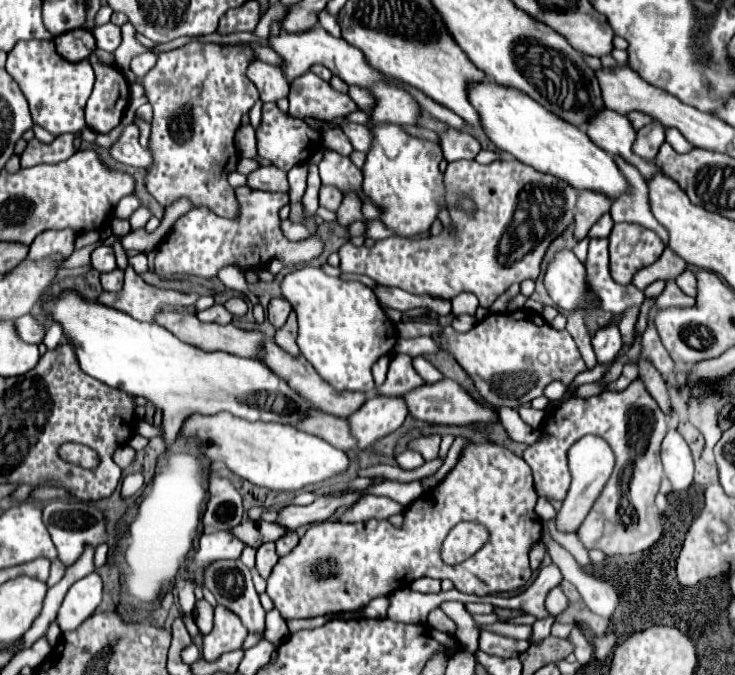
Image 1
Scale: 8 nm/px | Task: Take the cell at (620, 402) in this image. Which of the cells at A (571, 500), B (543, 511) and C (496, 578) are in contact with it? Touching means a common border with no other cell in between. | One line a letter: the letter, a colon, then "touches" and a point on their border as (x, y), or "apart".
A: touches (571, 474)
B: touches (547, 498)
C: touches (532, 476)

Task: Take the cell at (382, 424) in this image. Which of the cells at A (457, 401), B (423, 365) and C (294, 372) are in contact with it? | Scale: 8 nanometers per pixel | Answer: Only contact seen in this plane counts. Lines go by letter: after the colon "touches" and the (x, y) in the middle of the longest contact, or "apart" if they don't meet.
A: touches (406, 404)
B: apart
C: touches (359, 408)

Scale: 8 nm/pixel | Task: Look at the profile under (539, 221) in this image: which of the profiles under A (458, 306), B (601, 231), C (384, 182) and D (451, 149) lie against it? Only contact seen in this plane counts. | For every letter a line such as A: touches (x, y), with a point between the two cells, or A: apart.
A: touches (468, 292)
B: apart
C: touches (445, 185)
D: touches (462, 159)

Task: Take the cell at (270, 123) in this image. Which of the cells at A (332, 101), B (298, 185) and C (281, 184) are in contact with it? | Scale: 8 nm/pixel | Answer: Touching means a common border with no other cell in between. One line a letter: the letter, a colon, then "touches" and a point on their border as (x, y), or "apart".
A: touches (295, 117)
B: touches (297, 164)
C: touches (279, 168)

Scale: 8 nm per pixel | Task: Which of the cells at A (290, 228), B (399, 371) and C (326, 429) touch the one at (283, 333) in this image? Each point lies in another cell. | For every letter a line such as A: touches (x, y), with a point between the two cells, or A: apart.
A: apart
B: apart
C: apart

